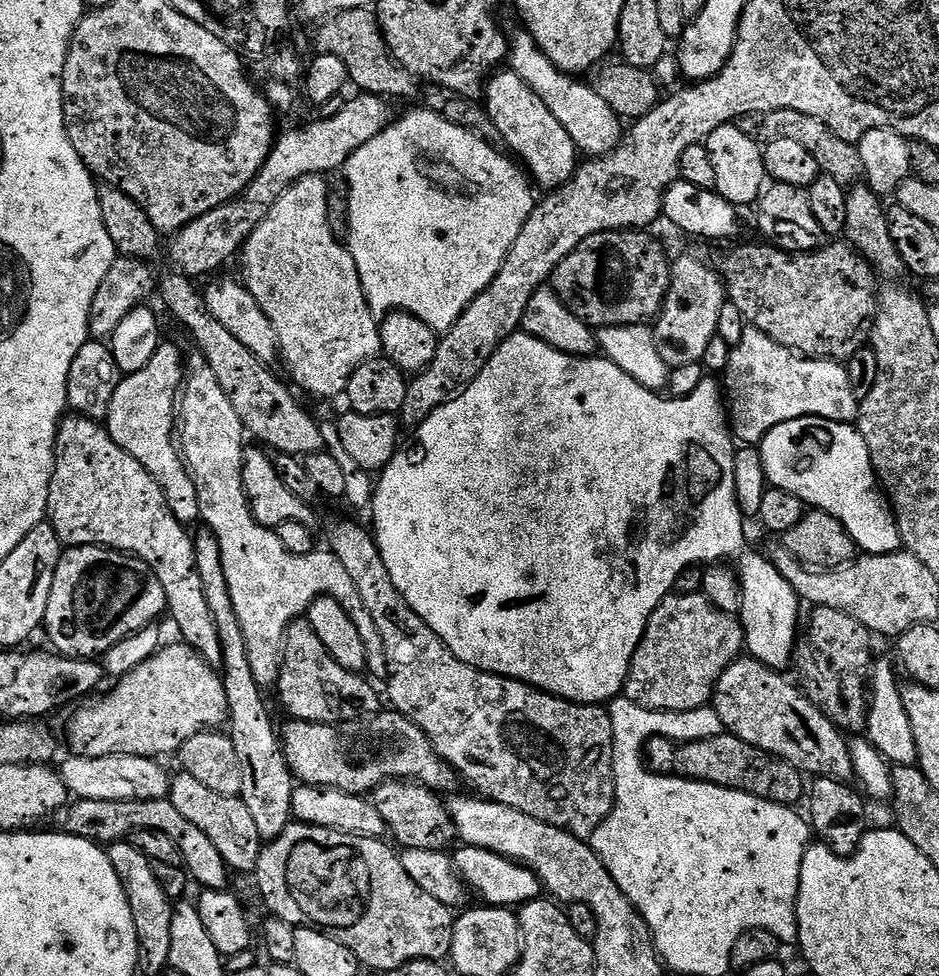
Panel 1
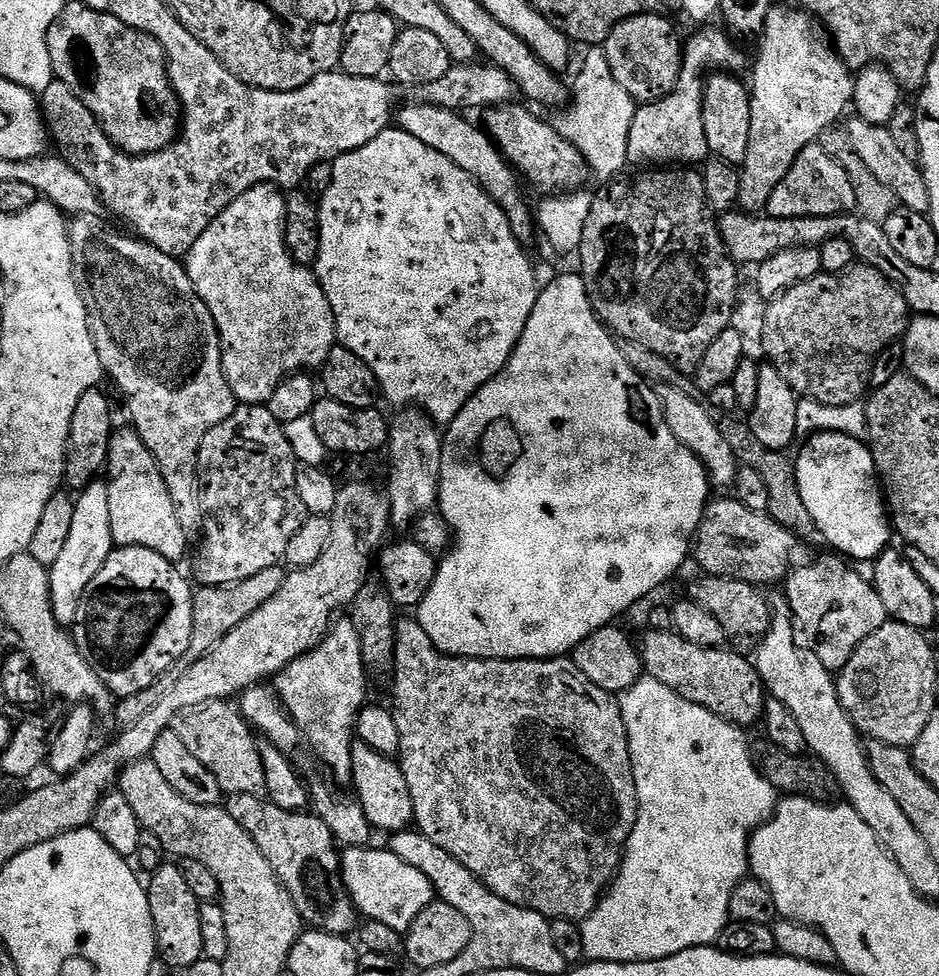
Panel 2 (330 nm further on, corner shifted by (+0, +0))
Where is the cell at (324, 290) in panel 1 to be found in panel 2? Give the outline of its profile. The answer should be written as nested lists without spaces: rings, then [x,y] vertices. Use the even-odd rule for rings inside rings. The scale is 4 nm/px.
[[[259,184],[250,190],[246,190],[246,194],[242,194],[234,203],[226,206],[226,210],[222,210],[222,214],[218,214],[218,218],[214,218],[214,222],[210,222],[210,226],[206,226],[202,238],[198,238],[198,242],[194,242],[194,246],[188,251],[186,257],[186,267],[190,282],[194,282],[194,290],[198,294],[198,298],[202,298],[202,302],[206,302],[210,314],[218,326],[220,349],[222,350],[222,366],[226,374],[226,382],[230,382],[230,390],[234,390],[236,399],[240,404],[267,405],[268,399],[274,394],[279,384],[293,373],[312,370],[310,368],[323,369],[330,350],[337,347],[338,344],[336,339],[336,319],[334,318],[334,310],[330,310],[330,298],[326,298],[326,294],[320,285],[320,279],[317,278],[315,271],[311,267],[298,263],[290,254],[290,250],[284,241],[285,226],[285,193],[274,184]]]

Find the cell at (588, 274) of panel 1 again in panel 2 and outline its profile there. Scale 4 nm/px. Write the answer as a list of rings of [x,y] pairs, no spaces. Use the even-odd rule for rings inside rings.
[[[668,166],[663,170],[644,171],[648,172],[632,172],[629,176],[615,175],[603,185],[605,188],[600,193],[596,192],[593,195],[593,205],[590,206],[590,216],[583,227],[582,242],[578,251],[581,268],[579,271],[583,275],[593,310],[621,341],[632,340],[634,343],[641,343],[654,354],[660,354],[662,358],[668,359],[678,370],[694,374],[698,370],[698,362],[702,362],[706,349],[714,342],[714,338],[718,338],[722,330],[733,327],[732,315],[736,312],[736,295],[740,292],[740,276],[736,273],[738,265],[728,255],[717,217],[708,205],[703,175],[688,166]]]

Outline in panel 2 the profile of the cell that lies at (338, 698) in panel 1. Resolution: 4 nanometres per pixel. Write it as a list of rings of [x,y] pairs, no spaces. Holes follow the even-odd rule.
[[[356,740],[352,746],[350,784],[356,787],[355,799],[366,810],[366,818],[377,833],[402,832],[413,823],[414,802],[410,798],[410,786],[406,786],[406,774],[402,774],[399,763],[393,757],[378,754],[378,750],[370,750],[366,742]]]

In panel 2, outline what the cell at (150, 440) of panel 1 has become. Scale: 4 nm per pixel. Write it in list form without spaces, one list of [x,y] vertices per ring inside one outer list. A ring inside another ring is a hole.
[[[131,426],[117,427],[110,438],[108,463],[106,465],[106,483],[110,494],[110,530],[112,542],[117,548],[142,546],[162,554],[162,558],[173,562],[188,552],[190,537],[187,530],[178,522],[178,510],[174,510],[174,501],[170,499],[170,490],[158,470],[154,454],[142,442],[136,429]]]

